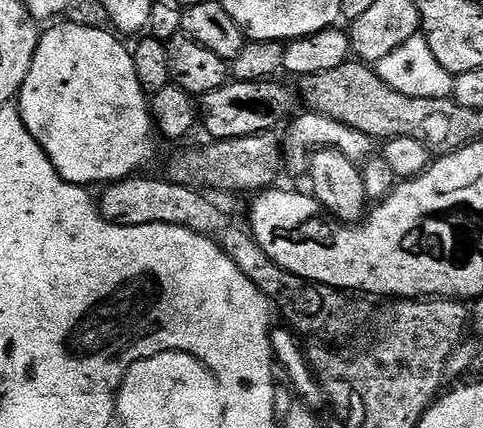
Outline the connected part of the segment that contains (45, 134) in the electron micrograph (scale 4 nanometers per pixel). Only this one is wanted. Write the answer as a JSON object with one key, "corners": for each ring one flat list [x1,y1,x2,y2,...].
{"corners":[[57,22,40,33,35,50,35,58,31,62,31,70,27,78,21,83,19,93,19,107,21,117,27,126,27,130,39,142,39,146,49,155,49,161,53,164,53,169,57,175,67,184,98,184,104,186,112,184,115,180,127,180,130,176,140,173,144,164,149,164,153,160,153,136,155,137,155,121,151,115,151,104,147,99,147,93,139,86,139,78,135,78,135,62,132,51,128,47,124,48,118,37,112,31,102,28,88,28,87,26,75,25,68,22]]}

